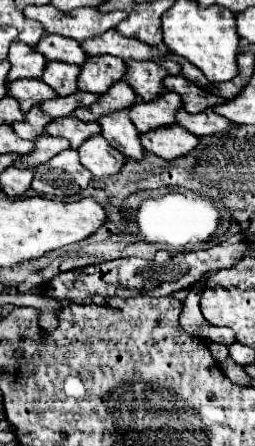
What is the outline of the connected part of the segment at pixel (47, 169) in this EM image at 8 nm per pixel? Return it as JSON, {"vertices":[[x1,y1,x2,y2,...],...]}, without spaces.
{"vertices":[[66,150,54,156,48,164,40,164,34,170,32,188,38,194,54,196,56,200,80,194,92,180,90,170,80,164,76,150]]}

